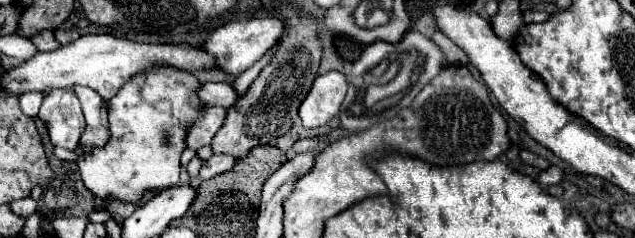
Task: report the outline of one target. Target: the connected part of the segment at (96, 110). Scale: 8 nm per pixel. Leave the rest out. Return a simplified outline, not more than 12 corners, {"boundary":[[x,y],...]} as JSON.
{"boundary":[[89,87],[73,91],[87,121],[81,147],[107,141],[105,101]]}

